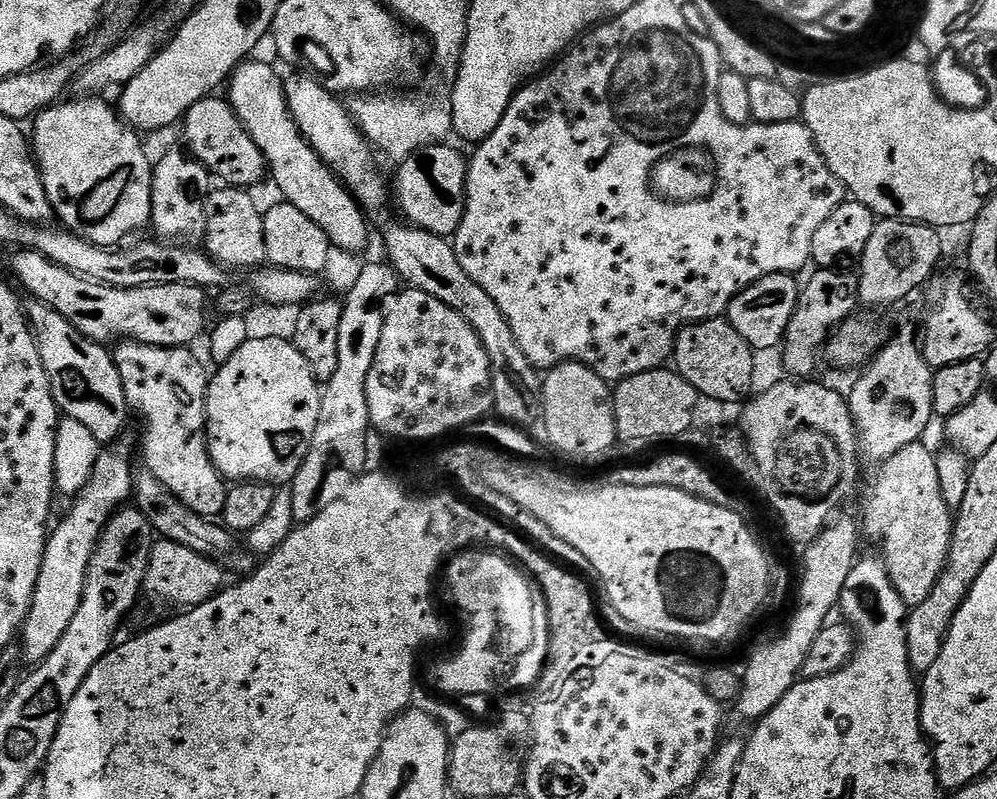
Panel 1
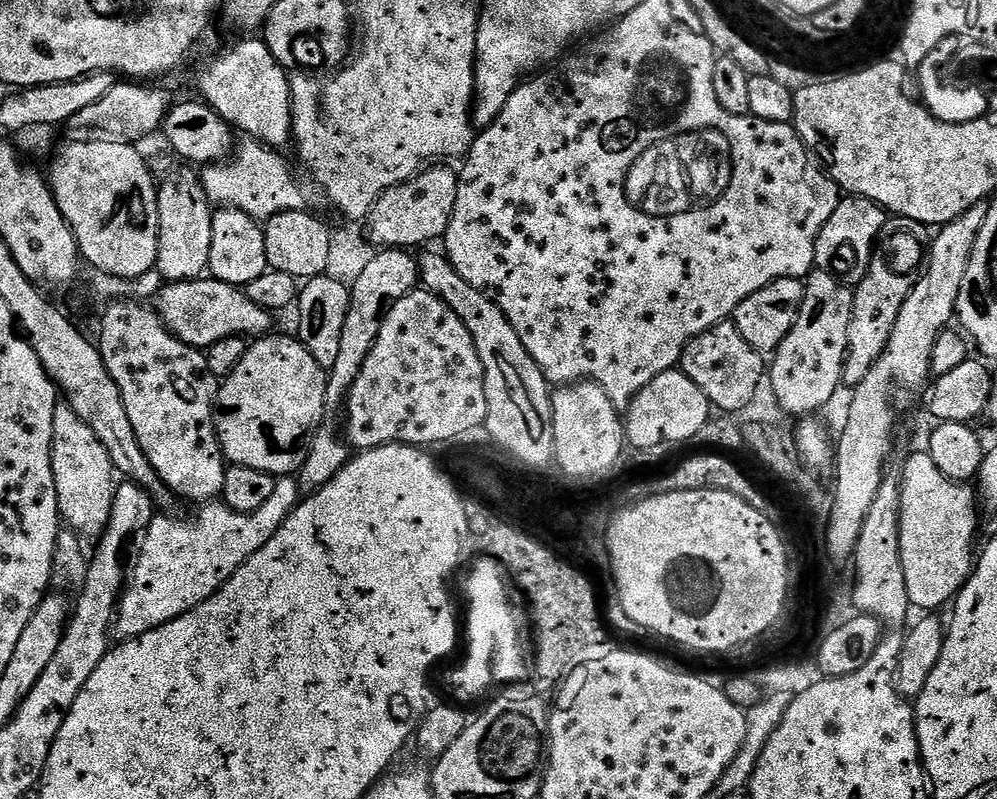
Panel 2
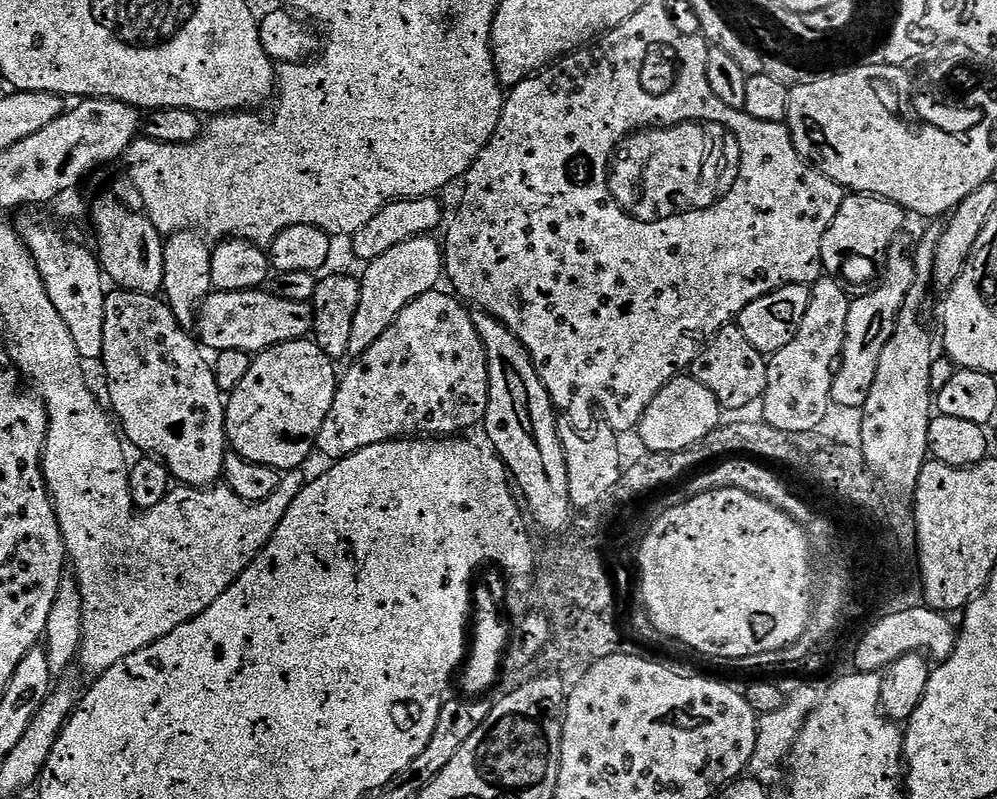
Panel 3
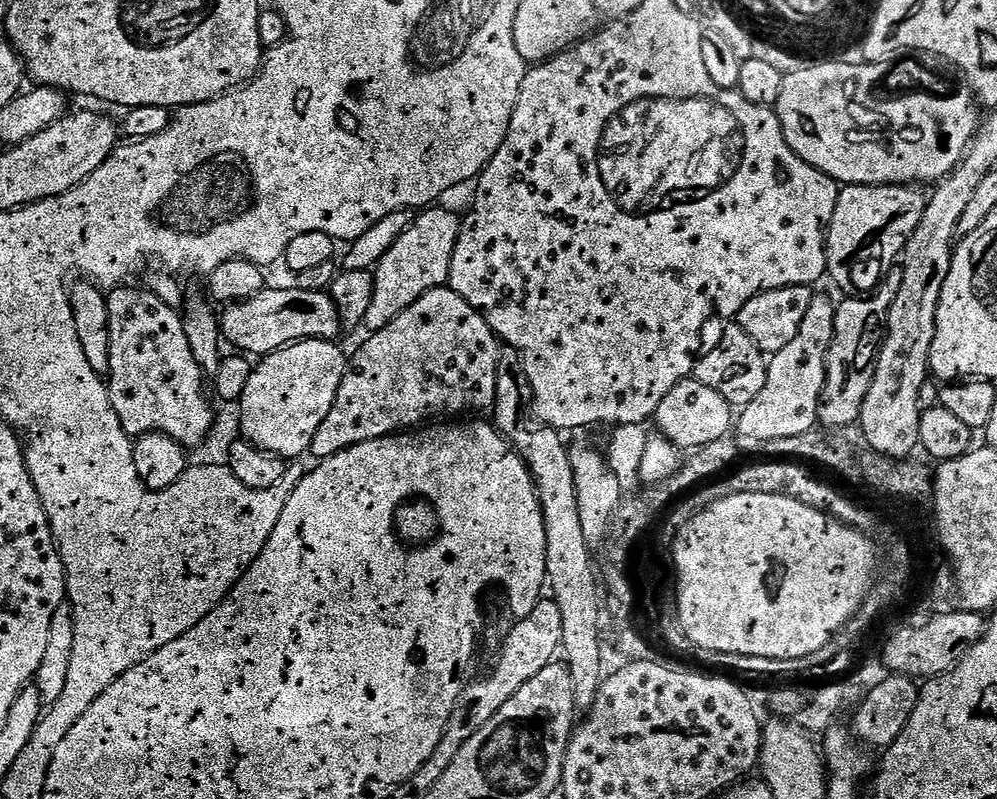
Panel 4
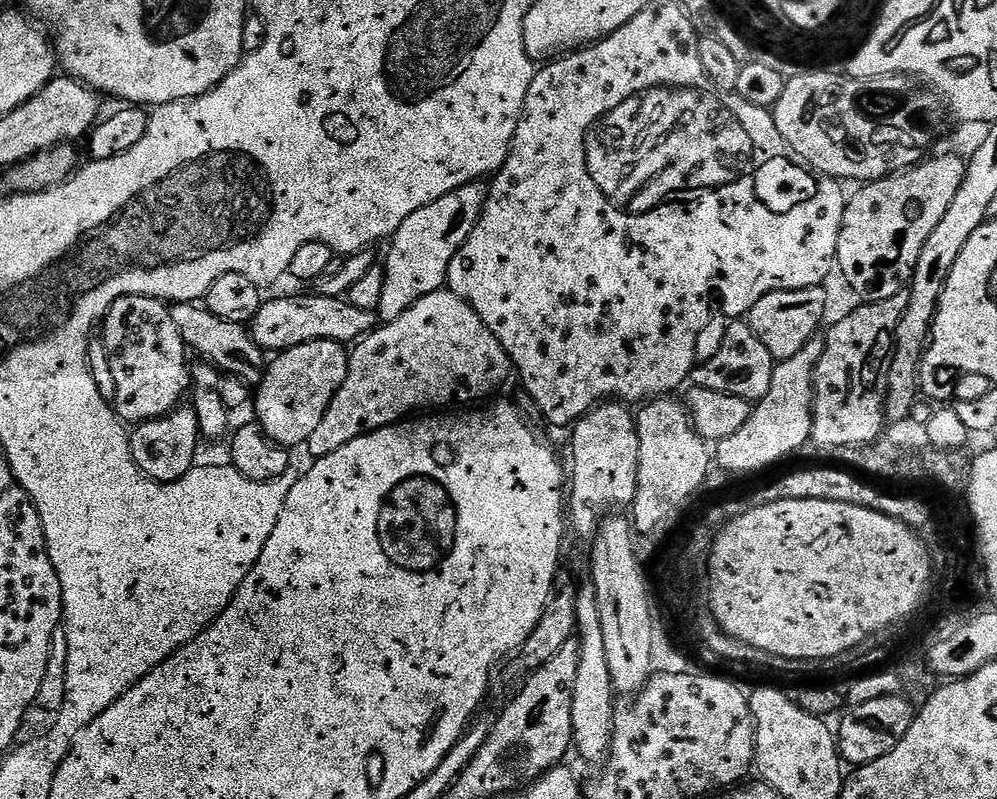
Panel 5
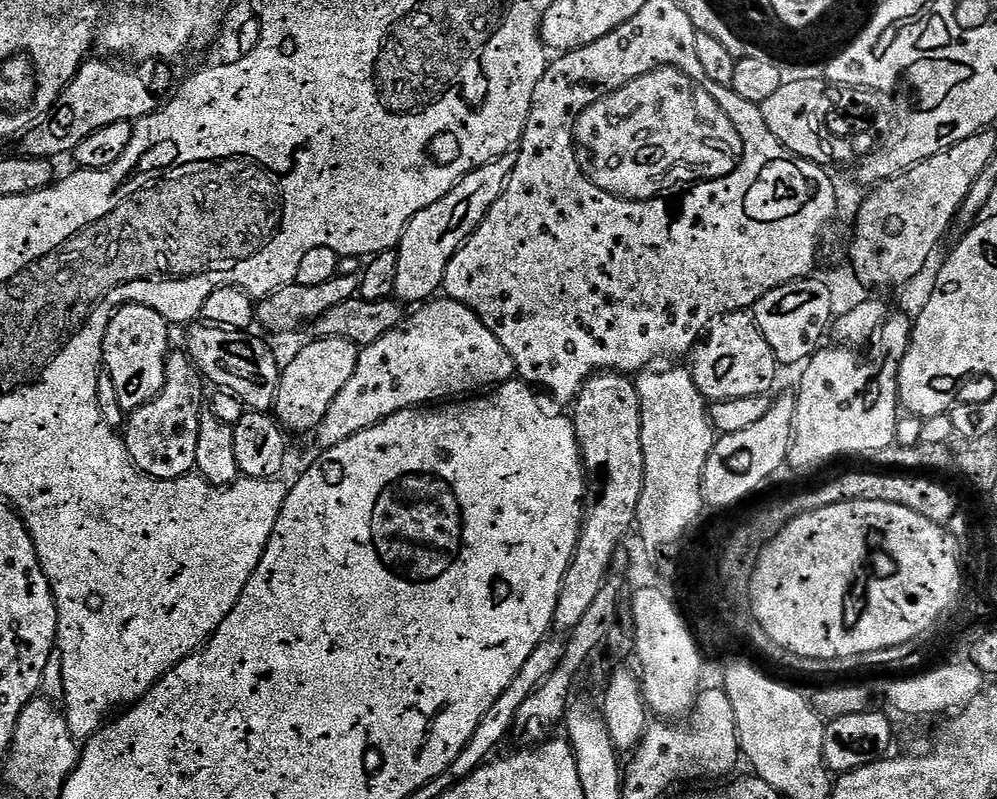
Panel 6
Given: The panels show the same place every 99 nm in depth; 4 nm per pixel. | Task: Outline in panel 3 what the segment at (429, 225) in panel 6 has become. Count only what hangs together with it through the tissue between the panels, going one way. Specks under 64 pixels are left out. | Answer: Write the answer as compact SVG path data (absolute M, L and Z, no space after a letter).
M431 235L410 238L382 254L382 258L367 261L364 276L359 277L360 297L354 322L350 325L348 356L355 358L364 353L398 318L398 314L414 298L433 291L445 275L444 250L439 239Z

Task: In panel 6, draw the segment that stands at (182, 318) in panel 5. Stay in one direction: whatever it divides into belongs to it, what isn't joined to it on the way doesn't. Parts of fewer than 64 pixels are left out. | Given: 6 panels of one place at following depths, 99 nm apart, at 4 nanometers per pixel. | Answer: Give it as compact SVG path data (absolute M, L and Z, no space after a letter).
M203 322L193 323L188 330L186 351L189 358L195 362L196 369L204 375L204 379L209 385L217 384L215 386L217 389L232 392L244 403L245 409L267 413L273 409L280 390L282 364L281 361L276 361L276 356L272 353L271 346L262 337L255 336L255 331L252 330L223 328L217 324Z

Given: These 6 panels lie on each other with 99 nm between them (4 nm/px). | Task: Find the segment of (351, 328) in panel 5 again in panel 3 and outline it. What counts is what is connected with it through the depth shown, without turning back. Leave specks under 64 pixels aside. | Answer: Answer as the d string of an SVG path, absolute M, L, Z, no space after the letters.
M213 290L202 302L195 331L205 349L213 353L242 350L259 354L282 342L305 339L312 330L311 303L278 298L271 290L217 292Z

